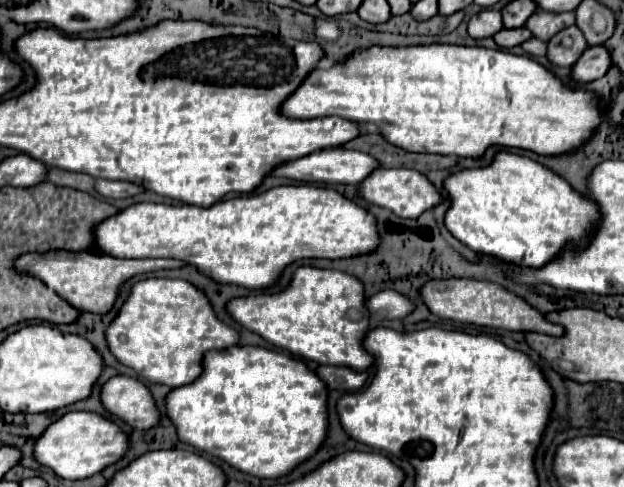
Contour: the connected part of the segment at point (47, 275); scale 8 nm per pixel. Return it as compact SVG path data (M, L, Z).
M47 251L47 253L27 253L17 261L17 271L31 273L47 281L57 295L67 299L73 307L89 313L107 313L113 309L115 299L119 295L119 287L135 275L161 271L161 269L177 269L185 263L173 259L117 259L111 255L95 255L95 253L71 253L71 251Z

